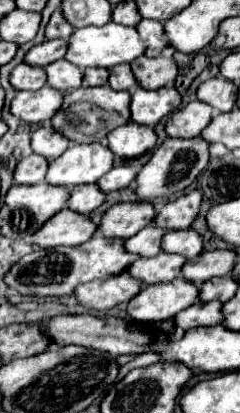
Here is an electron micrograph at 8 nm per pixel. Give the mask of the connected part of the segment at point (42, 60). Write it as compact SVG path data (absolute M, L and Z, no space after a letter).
M52 39L32 47L26 55L26 63L34 67L46 67L58 59L64 59L64 55L66 55L66 39Z

